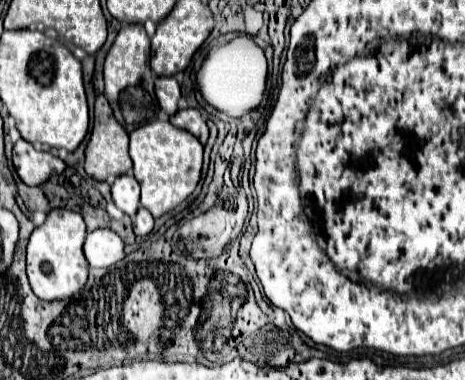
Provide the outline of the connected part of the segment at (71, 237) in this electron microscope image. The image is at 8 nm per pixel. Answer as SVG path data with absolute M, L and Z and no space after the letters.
M54 208L48 212L46 222L30 234L26 246L28 258L28 278L34 294L42 300L68 298L78 292L88 278L88 262L82 254L82 244L86 236L86 224L78 212L66 208Z

